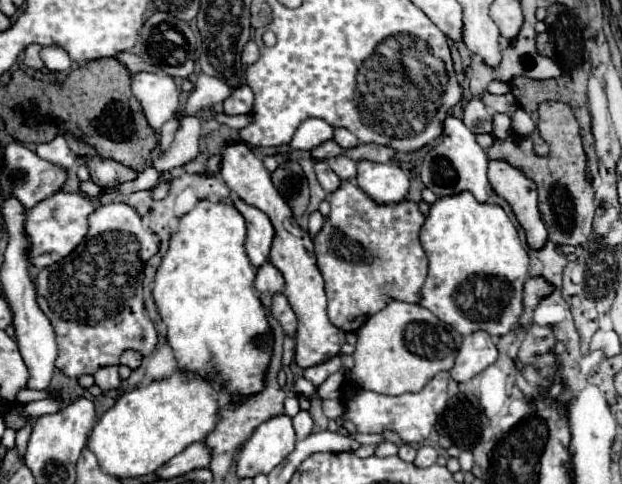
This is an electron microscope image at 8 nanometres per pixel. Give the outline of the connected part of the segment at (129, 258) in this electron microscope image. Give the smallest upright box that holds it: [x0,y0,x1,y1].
[37,202,159,378]

